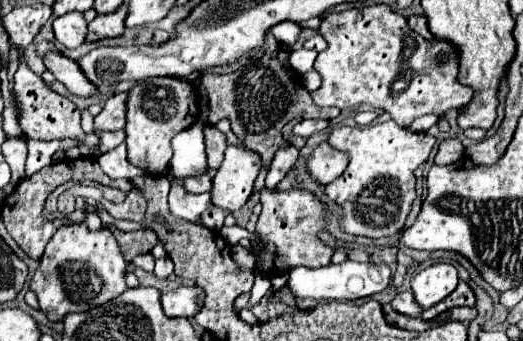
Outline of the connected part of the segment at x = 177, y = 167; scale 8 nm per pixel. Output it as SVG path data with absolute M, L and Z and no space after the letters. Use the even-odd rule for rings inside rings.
M196 120L188 130L176 134L172 138L174 158L170 162L172 176L188 178L198 176L206 168L206 152L204 152L204 124Z

